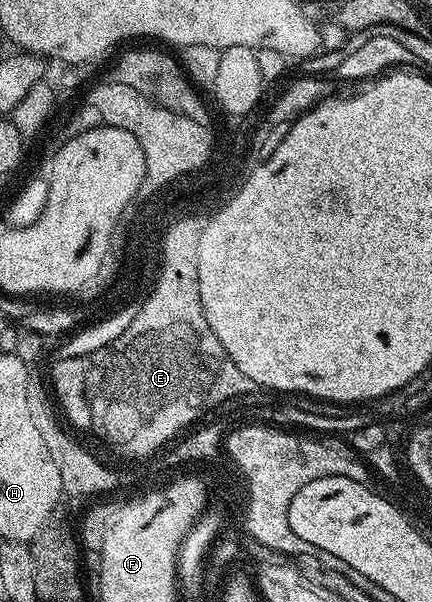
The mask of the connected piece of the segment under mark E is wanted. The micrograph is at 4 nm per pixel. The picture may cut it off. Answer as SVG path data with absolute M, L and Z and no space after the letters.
M186 220L169 232L166 243L165 272L151 300L142 300L139 314L132 319L127 330L119 334L109 345L81 357L54 359L52 395L56 403L65 407L65 416L82 433L97 429L102 436L119 444L126 451L148 452L156 448L161 440L172 435L181 424L190 420L196 425L200 416L208 417L213 409L222 407L224 400L245 396L255 388L253 380L235 366L235 362L223 350L223 342L215 338L215 330L205 317L203 302L197 296L196 253L200 239L201 224L197 220Z

